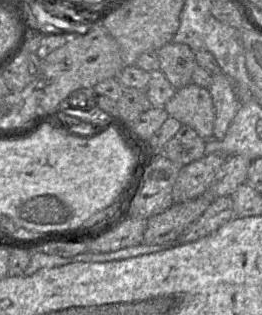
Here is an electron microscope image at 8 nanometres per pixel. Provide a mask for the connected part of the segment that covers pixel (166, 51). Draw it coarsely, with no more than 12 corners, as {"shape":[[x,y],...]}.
{"shape":[[170,42],[157,50],[160,71],[176,89],[192,83],[195,52]]}

